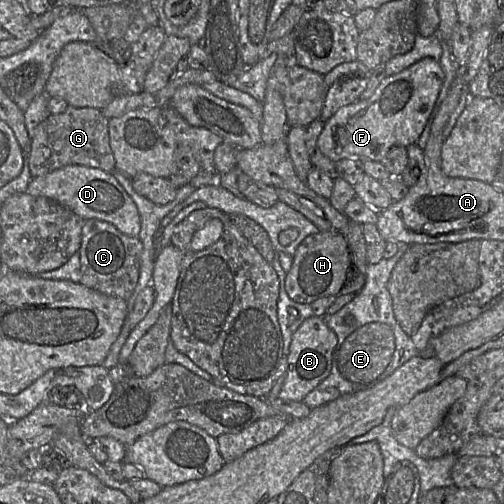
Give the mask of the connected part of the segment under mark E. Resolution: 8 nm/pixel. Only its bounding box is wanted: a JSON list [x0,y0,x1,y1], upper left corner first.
[303,242,420,409]

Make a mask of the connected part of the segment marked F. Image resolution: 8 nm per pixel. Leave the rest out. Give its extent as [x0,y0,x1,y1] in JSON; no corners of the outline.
[317,58,445,163]

